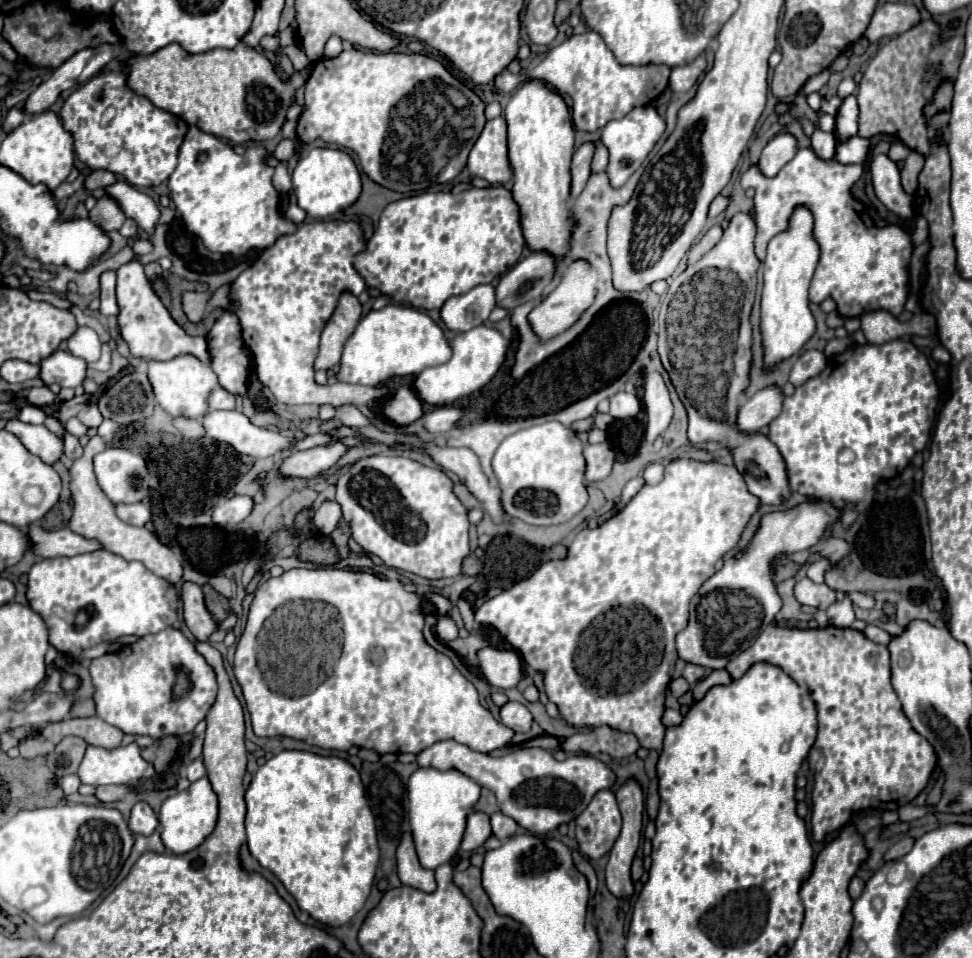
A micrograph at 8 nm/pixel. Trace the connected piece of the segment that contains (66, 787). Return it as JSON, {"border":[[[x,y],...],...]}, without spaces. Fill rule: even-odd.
{"border":[[[71,774],[71,776],[63,776],[63,778],[59,780],[59,786],[63,788],[65,794],[73,794],[73,792],[77,792],[77,788],[81,786],[81,782],[79,782],[77,774]]]}

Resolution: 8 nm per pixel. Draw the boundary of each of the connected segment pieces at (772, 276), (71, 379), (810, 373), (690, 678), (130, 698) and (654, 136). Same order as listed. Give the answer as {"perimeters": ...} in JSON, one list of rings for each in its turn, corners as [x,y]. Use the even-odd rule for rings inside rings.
{"perimeters":[[[[797,208],[789,220],[789,228],[771,238],[763,262],[763,292],[761,292],[761,338],[763,338],[763,368],[775,370],[783,360],[797,354],[815,334],[815,318],[809,310],[807,288],[819,262],[819,246],[813,238],[813,216],[807,208]]],[[[57,350],[47,360],[41,362],[41,380],[49,384],[59,384],[63,388],[77,388],[87,378],[87,362],[83,358],[71,356],[69,352]]],[[[807,350],[793,364],[793,370],[789,374],[789,382],[793,386],[801,386],[809,378],[815,378],[823,368],[825,368],[825,354],[817,352],[817,350]]],[[[687,664],[687,666],[685,666],[685,670],[683,670],[683,678],[685,678],[689,684],[699,682],[703,676],[705,676],[705,668],[695,666],[695,664]]],[[[171,626],[91,660],[89,674],[95,688],[97,716],[125,734],[145,734],[151,738],[191,734],[217,696],[213,668],[195,650],[195,642]]],[[[643,106],[643,108],[633,108],[625,118],[621,120],[611,120],[603,130],[601,130],[601,142],[609,150],[609,164],[605,168],[605,174],[609,176],[609,184],[613,188],[621,188],[629,176],[643,164],[643,160],[649,156],[657,140],[665,132],[665,120],[657,114],[653,106]]]]}

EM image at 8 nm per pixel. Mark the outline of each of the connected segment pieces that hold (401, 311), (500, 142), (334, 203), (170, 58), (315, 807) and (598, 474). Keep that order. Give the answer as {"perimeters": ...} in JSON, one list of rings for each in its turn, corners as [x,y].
{"perimeters":[[[[389,304],[381,310],[371,310],[347,338],[337,380],[347,384],[379,386],[393,376],[417,376],[423,368],[445,364],[449,358],[451,346],[445,332],[425,312]]],[[[505,118],[489,120],[471,148],[467,168],[473,176],[487,180],[489,184],[507,184],[513,176],[507,156],[507,128]]],[[[313,148],[307,156],[299,160],[293,170],[293,194],[297,196],[297,204],[313,220],[325,220],[335,212],[349,208],[361,194],[359,182],[359,170],[351,156],[343,150],[333,148]]],[[[169,44],[155,52],[153,56],[137,56],[129,62],[131,74],[127,80],[127,86],[141,96],[147,96],[155,106],[173,112],[181,116],[187,124],[195,124],[207,134],[225,138],[233,144],[245,144],[245,142],[263,142],[271,140],[281,132],[281,126],[285,122],[285,114],[289,106],[293,104],[295,92],[305,86],[307,76],[311,74],[311,64],[307,64],[303,70],[295,70],[287,82],[275,72],[269,58],[255,52],[247,44],[239,44],[233,50],[215,48],[203,54],[187,54],[179,44]]],[[[281,750],[279,754],[275,754],[271,760],[267,760],[263,766],[259,766],[259,770],[255,772],[247,794],[247,818],[245,818],[245,828],[247,828],[247,846],[251,850],[251,854],[259,860],[259,864],[263,868],[269,868],[287,888],[287,892],[297,900],[299,908],[309,912],[315,920],[327,924],[327,926],[341,926],[345,922],[349,922],[365,904],[371,886],[373,886],[373,878],[377,872],[377,864],[379,864],[379,846],[377,846],[377,836],[375,836],[375,818],[369,800],[366,794],[366,789],[361,784],[361,776],[359,772],[343,758],[339,756],[319,756],[313,752],[303,752],[303,750]]],[[[609,442],[587,444],[583,450],[583,456],[587,460],[587,470],[585,470],[587,482],[599,482],[611,474],[611,466],[615,462],[613,444]]]]}

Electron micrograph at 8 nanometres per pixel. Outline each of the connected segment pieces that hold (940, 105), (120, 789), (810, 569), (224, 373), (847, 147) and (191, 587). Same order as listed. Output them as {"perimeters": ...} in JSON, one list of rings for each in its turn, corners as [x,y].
{"perimeters":[[[[945,82],[945,84],[937,90],[933,102],[925,108],[925,114],[927,114],[927,116],[933,116],[933,114],[939,112],[939,110],[949,110],[949,108],[951,108],[951,96],[953,96],[953,84],[951,84],[951,82]]],[[[99,786],[95,796],[97,800],[101,800],[103,804],[109,804],[109,802],[115,802],[115,800],[121,800],[125,794],[129,794],[131,788],[129,786]]],[[[819,558],[817,562],[811,562],[809,566],[807,566],[807,576],[813,580],[813,582],[817,582],[817,584],[821,584],[823,580],[825,580],[825,574],[831,570],[831,562],[827,560],[827,558]]],[[[223,312],[209,332],[209,356],[211,368],[219,378],[219,384],[231,394],[247,392],[247,368],[249,354],[241,338],[241,326],[235,312]]],[[[853,136],[845,142],[837,142],[837,156],[835,160],[841,164],[863,164],[867,160],[871,148],[871,140],[869,138],[861,138],[861,136]]],[[[191,582],[183,584],[183,612],[187,628],[199,642],[205,642],[213,632],[217,632],[219,622],[215,622],[211,612],[205,608],[203,592],[197,584]]]]}

